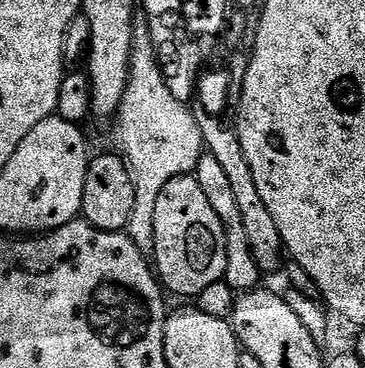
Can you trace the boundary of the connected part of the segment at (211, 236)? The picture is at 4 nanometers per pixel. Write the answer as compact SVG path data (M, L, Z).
M195 176L179 177L166 183L166 187L162 187L162 195L158 195L158 203L154 207L152 253L154 254L154 272L161 286L169 294L177 293L180 297L196 299L202 291L206 291L206 287L210 287L210 283L218 283L224 279L226 235L218 215L214 215L214 207L210 207L210 199L206 199L202 187L198 187Z

